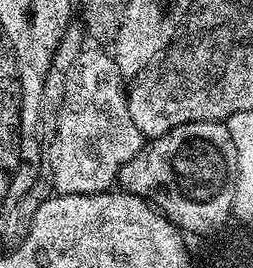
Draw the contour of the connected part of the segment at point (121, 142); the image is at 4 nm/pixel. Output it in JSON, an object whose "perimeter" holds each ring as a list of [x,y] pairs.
{"perimeter":[[[100,47],[82,48],[79,58],[71,62],[65,92],[59,101],[61,117],[57,120],[57,133],[47,144],[48,175],[52,191],[59,196],[112,189],[122,166],[143,151],[141,131],[131,119],[126,81],[119,74],[112,55],[97,48]]]}

